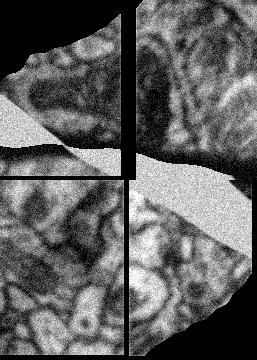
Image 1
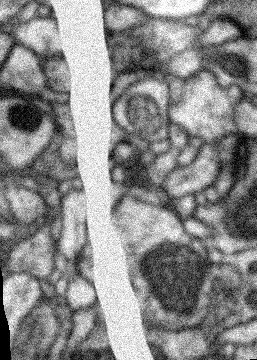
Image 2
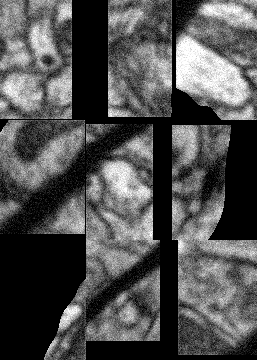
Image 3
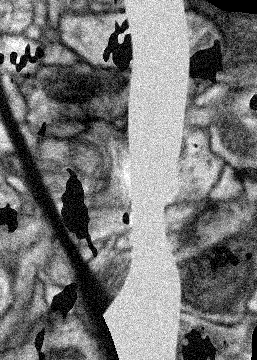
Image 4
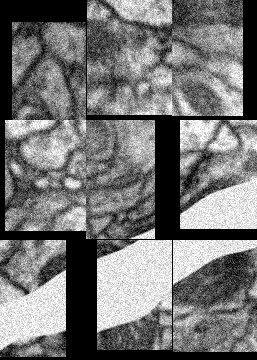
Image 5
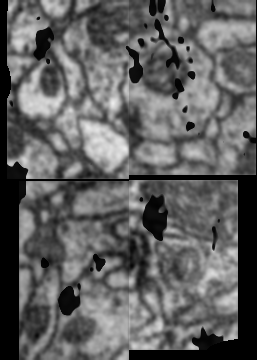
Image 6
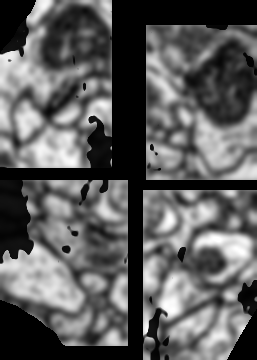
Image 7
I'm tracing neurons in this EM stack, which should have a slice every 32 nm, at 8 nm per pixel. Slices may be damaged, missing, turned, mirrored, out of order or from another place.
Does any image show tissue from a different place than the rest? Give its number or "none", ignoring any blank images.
none

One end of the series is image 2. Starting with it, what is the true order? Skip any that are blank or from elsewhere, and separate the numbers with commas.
2, 7, 5, 4, 1, 3, 6

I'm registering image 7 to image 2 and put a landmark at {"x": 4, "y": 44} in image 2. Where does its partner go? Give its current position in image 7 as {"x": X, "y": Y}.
{"x": 173, "y": 331}

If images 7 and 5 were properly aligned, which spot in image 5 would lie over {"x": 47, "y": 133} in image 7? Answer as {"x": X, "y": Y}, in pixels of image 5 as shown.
{"x": 200, "y": 142}

